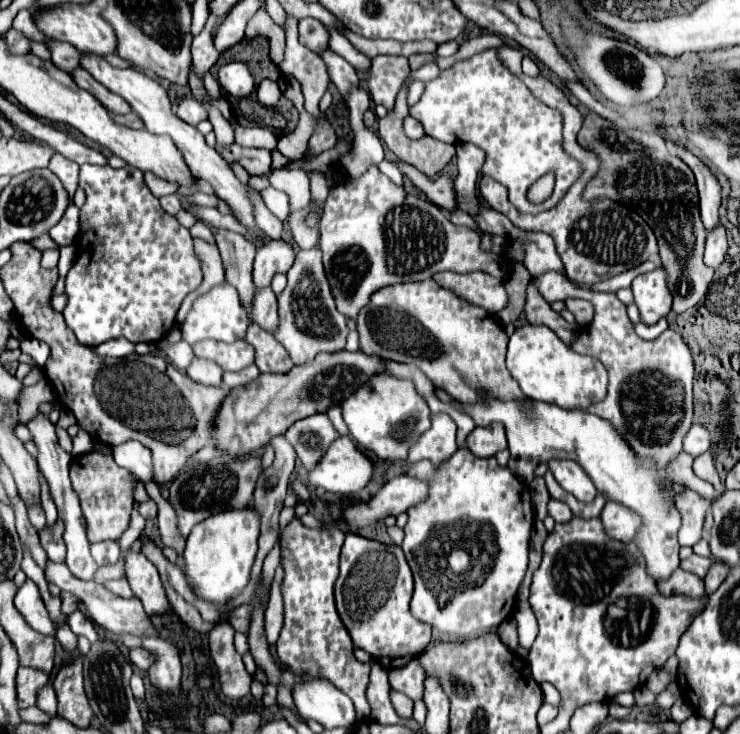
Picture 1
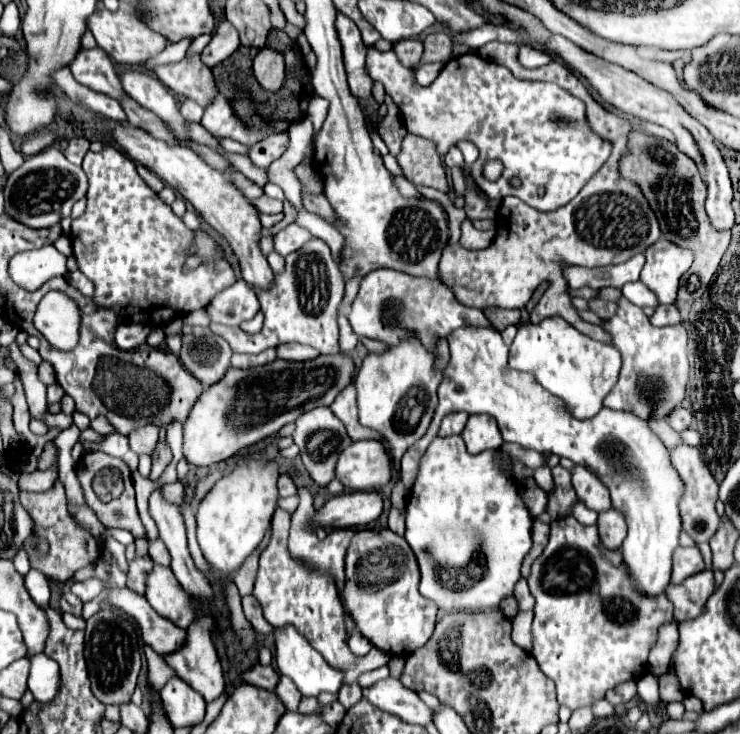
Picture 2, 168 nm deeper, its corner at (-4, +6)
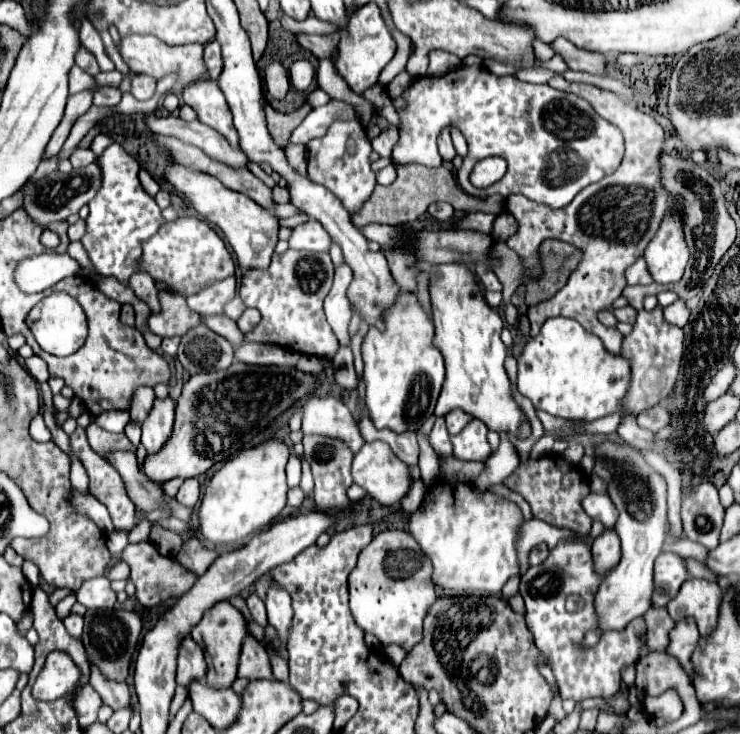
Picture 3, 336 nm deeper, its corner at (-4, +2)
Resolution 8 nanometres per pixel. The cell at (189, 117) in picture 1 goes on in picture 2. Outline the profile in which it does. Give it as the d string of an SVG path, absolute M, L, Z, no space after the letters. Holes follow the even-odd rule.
M186 99L186 101L180 105L180 113L182 113L182 117L184 117L186 121L200 123L204 109L202 109L200 105L196 105L196 101L192 101L192 99Z

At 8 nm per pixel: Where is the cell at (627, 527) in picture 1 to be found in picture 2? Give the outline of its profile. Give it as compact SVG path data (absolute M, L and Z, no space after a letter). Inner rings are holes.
M608 509L608 511L600 513L598 515L598 535L600 535L600 543L606 549L616 551L626 537L624 515L616 509Z

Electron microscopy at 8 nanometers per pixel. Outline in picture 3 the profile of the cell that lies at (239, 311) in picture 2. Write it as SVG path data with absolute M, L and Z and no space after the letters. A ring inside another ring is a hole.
M236 295L232 301L228 301L228 307L224 309L224 315L230 317L230 319L234 319L234 321L238 321L238 317L244 313L244 309L246 309L246 307L242 307L240 297Z

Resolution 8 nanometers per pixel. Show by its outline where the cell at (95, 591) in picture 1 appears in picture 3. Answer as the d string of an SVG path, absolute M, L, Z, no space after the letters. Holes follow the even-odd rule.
M186 635L180 641L178 647L178 669L176 669L176 681L184 687L190 685L192 679L202 679L206 675L206 661L202 649L192 641L190 635Z

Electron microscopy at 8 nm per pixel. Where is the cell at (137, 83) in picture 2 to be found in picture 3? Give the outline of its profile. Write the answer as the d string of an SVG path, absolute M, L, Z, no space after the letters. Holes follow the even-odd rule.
M136 75L132 79L132 89L130 93L140 99L140 101L146 101L146 99L152 99L154 93L156 93L156 79L154 77L148 77L148 75Z

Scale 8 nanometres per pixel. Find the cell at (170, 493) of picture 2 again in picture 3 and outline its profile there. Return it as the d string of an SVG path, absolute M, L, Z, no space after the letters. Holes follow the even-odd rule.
M186 479L184 485L180 487L178 495L176 495L176 501L186 505L186 507L194 507L200 499L200 483L198 479Z

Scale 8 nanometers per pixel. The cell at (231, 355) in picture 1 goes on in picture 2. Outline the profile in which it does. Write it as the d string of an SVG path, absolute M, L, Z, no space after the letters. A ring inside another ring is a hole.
M312 239L308 245L290 253L286 259L284 271L278 273L268 289L254 289L260 301L260 307L266 315L264 327L256 335L242 331L230 333L228 327L218 327L216 323L210 329L216 335L222 335L234 353L260 353L268 347L278 347L282 343L302 343L318 349L322 355L340 353L338 347L338 305L344 297L344 275L340 273L336 261L330 255L330 249L324 241Z

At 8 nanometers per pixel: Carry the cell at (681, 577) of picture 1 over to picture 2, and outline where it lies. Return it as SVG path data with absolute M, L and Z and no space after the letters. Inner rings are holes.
M712 571L696 573L684 579L680 585L668 585L664 593L674 605L674 619L678 623L694 619L704 613L706 601L714 593L714 575Z

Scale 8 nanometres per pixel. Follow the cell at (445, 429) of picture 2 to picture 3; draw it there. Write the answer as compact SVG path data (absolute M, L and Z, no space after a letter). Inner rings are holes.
M456 409L456 411L446 415L446 427L448 427L450 435L458 435L466 427L466 423L468 423L466 421L466 413L460 411L460 409Z

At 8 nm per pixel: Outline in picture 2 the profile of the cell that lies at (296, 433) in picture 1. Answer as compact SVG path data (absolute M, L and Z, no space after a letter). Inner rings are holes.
M312 409L312 413L304 413L304 417L298 417L296 421L296 431L294 431L294 443L300 447L300 457L302 463L312 477L312 481L320 487L328 487L328 483L336 477L336 461L340 453L352 443L348 437L344 425L334 417L330 409Z

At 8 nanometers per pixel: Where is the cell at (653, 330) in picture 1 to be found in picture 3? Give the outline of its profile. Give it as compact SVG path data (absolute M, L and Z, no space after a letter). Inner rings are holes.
M680 299L664 309L664 319L666 319L668 323L672 323L672 325L684 327L686 321L688 321L688 317L690 317L690 311L688 311L688 307L684 305L684 301L680 301Z

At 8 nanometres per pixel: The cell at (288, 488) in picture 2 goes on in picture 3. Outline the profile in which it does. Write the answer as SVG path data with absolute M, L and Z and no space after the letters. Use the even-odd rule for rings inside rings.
M290 455L288 465L286 465L286 475L288 475L288 487L294 489L300 483L300 475L302 475L302 467L300 467L300 457Z

